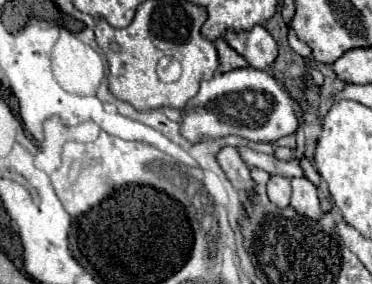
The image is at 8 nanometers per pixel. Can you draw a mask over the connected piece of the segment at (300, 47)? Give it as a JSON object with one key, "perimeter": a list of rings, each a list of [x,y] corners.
{"perimeter":[[[288,25],[288,45],[298,53],[298,55],[302,55],[304,59],[312,59],[312,51],[310,51],[310,47],[304,43],[304,41],[300,41],[298,37],[296,37],[296,33],[292,31],[292,27]]]}

